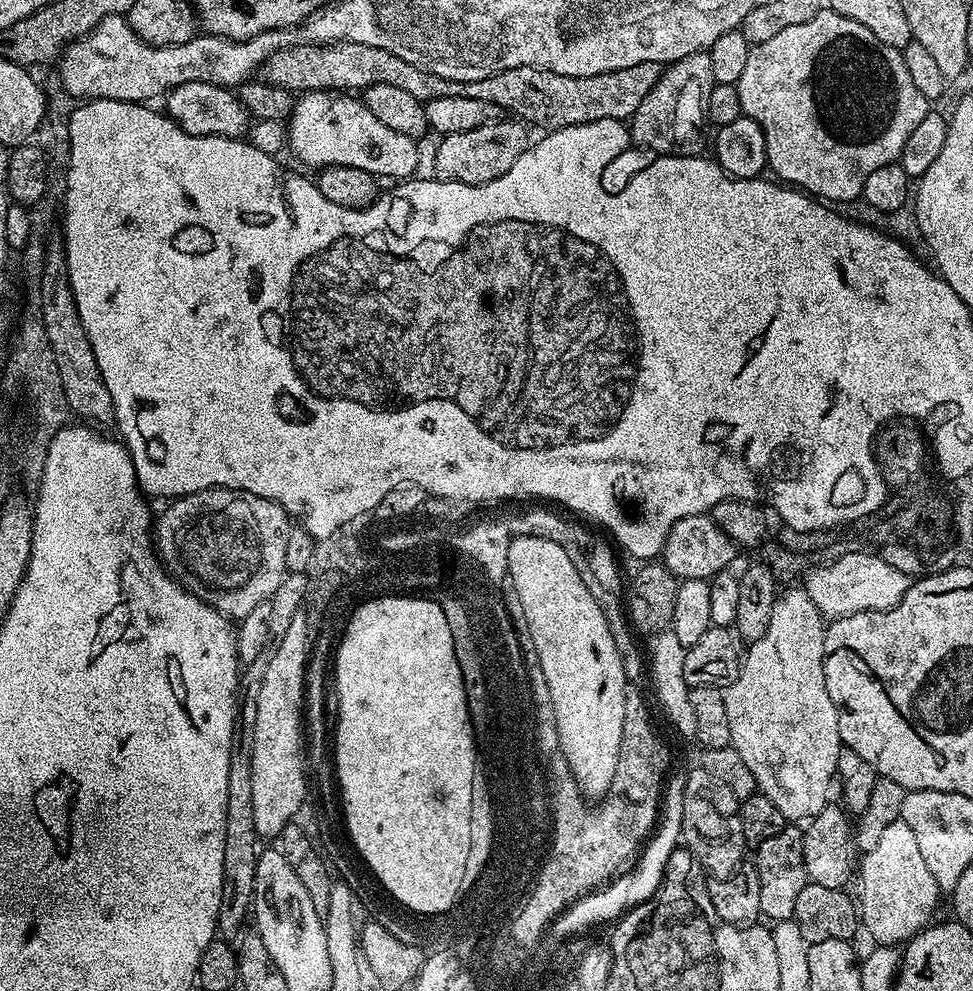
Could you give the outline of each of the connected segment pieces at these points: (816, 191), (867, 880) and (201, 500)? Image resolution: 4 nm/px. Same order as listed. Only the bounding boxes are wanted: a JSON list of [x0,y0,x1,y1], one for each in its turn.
[[736,10,930,202],[858,820,942,945],[154,488,294,622]]

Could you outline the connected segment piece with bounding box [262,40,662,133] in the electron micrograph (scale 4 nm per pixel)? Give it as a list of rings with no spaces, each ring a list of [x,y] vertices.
[[[338,40],[333,44],[297,42],[278,49],[264,59],[262,79],[265,84],[277,84],[293,94],[315,90],[363,90],[381,84],[398,86],[398,90],[414,94],[414,98],[421,102],[447,96],[478,98],[519,118],[525,125],[537,124],[544,128],[540,130],[549,133],[586,122],[627,121],[638,110],[642,98],[654,90],[654,82],[658,82],[661,71],[661,65],[654,62],[638,62],[638,66],[626,66],[626,70],[610,70],[606,74],[593,76],[567,76],[541,68],[518,66],[473,84],[463,84],[438,78],[438,74],[430,74],[426,70],[418,70],[418,66],[410,66],[410,62],[390,54],[390,50],[380,50],[378,46],[366,46],[362,42]]]

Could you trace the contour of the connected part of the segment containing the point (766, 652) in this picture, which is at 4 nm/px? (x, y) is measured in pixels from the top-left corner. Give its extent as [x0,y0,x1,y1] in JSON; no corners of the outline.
[724,587,842,822]

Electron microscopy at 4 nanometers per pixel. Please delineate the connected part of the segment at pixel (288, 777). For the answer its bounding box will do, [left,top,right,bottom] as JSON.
[247,613,310,838]

